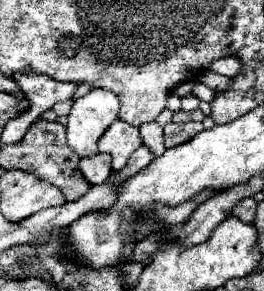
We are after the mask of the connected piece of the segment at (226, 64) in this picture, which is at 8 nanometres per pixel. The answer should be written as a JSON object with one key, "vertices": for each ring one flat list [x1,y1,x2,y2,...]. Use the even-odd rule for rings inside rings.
{"vertices":[[225,57,210,64,209,69,220,75,234,77,241,71,241,63,235,57]]}

